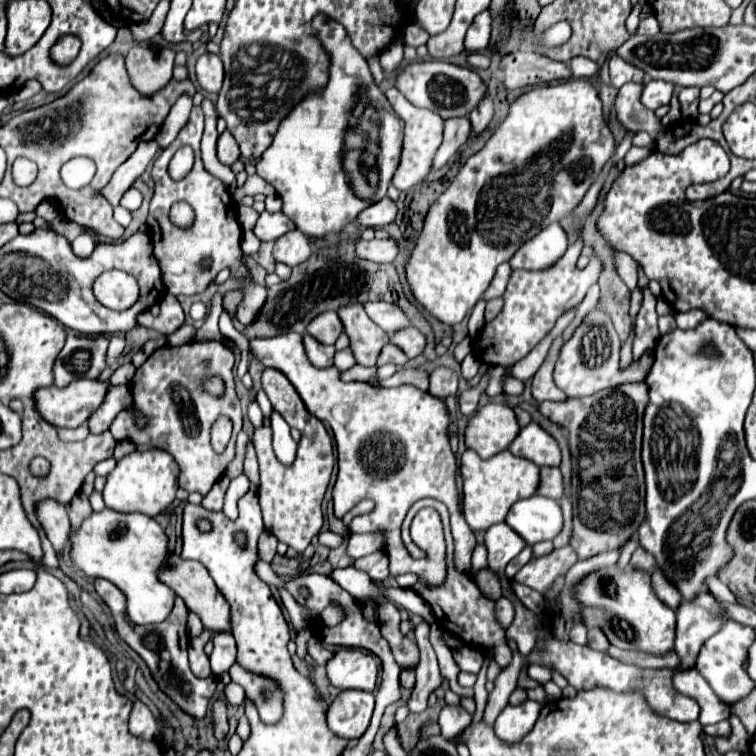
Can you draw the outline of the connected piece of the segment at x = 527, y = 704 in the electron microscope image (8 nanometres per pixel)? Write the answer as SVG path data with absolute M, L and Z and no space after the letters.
M524 700L518 706L506 706L500 716L496 718L494 732L502 742L516 742L518 734L516 732L530 732L532 724L536 722L540 714L542 704L536 700Z

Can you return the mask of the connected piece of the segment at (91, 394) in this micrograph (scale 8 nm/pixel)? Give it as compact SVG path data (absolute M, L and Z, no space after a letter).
M74 380L64 388L56 388L56 386L40 388L34 392L34 404L36 404L38 414L48 424L56 428L76 428L90 418L96 406L102 404L102 398L106 396L106 384L108 382L100 382L100 380Z

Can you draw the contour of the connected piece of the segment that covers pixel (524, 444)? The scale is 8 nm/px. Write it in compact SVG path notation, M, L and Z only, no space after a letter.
M530 422L520 434L512 440L508 450L516 456L522 456L536 466L558 466L560 464L560 448L556 440L542 430L536 422Z

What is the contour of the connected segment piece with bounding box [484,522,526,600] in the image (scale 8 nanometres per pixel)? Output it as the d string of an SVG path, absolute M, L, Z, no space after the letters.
M502 522L502 524L494 524L486 530L484 544L488 548L488 566L492 572L496 572L496 576L502 584L502 596L508 600L518 600L514 590L510 588L510 580L504 574L504 568L514 556L518 556L518 552L526 546L526 542L522 542L522 538L510 526L506 526Z

